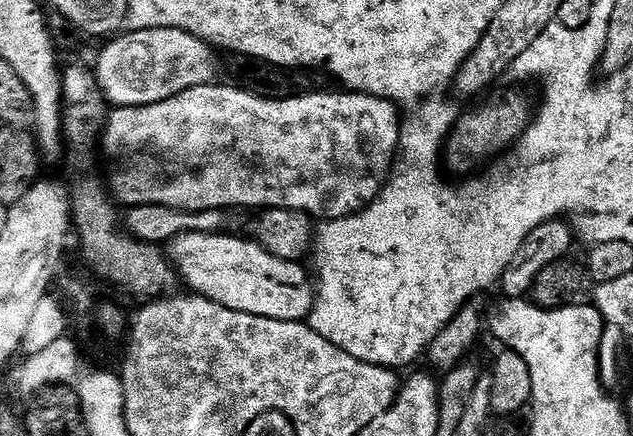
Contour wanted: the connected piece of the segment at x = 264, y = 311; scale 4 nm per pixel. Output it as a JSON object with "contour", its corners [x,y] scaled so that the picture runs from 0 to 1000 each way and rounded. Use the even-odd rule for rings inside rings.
{"contour":[[[305,534],[283,539],[267,560],[267,592],[276,608],[283,638],[297,649],[306,674],[336,690],[355,709],[368,709],[374,718],[393,718],[400,727],[425,727],[431,736],[463,736],[471,741],[483,734],[498,697],[498,651],[493,633],[479,615],[477,601],[450,599],[444,589],[431,589],[395,546],[376,548],[367,534]]]}

